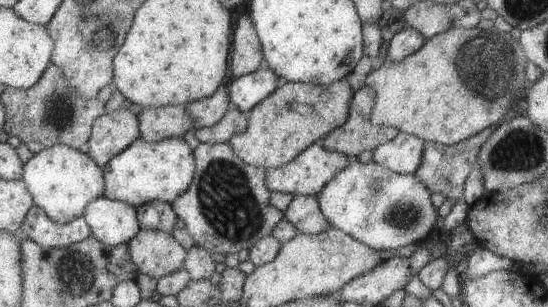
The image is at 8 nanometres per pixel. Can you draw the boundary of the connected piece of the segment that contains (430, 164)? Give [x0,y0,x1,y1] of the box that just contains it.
[413,124,496,200]

